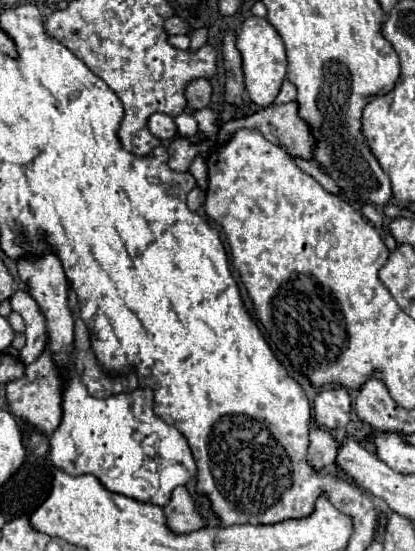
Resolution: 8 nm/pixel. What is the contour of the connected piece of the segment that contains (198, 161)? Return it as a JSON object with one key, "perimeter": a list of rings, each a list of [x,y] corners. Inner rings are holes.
{"perimeter":[[[202,156],[194,158],[194,162],[192,162],[192,166],[190,166],[188,172],[194,174],[194,178],[196,178],[196,182],[198,182],[200,188],[206,188],[206,164],[204,164]]]}

